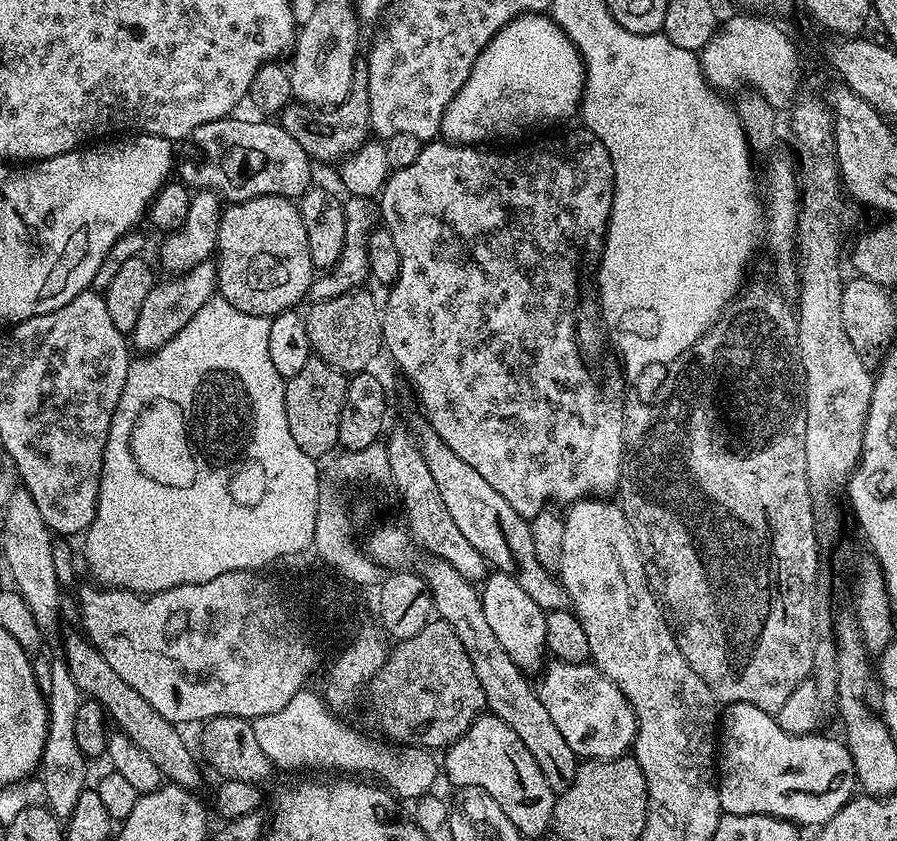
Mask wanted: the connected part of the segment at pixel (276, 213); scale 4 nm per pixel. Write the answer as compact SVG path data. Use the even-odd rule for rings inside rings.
M255 196L249 201L229 203L220 214L214 263L219 295L230 306L238 306L246 314L269 318L295 309L296 303L307 297L314 279L310 242L306 242L306 226L299 207L291 199L276 196Z

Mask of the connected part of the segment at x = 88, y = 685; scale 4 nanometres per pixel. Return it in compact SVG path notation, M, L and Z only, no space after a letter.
M76 632L63 637L65 640L62 659L68 663L70 674L81 693L100 701L111 723L115 727L117 724L121 733L127 734L139 748L146 750L148 757L154 761L154 766L160 768L160 775L165 781L180 784L189 790L199 789L200 768L196 765L187 742L180 737L181 729L162 718L162 714L158 714L158 710L154 710L154 706L150 706L150 702L146 702L146 698L142 698L142 694L134 690L134 686L130 686L110 667L110 662L102 658L102 654L88 641L88 637Z

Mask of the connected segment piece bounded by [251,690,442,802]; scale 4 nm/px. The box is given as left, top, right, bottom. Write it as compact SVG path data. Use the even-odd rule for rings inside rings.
M305 690L294 694L282 710L275 714L262 714L257 720L251 721L254 738L258 738L258 746L262 746L265 759L277 768L345 768L345 773L359 774L379 782L389 792L395 794L401 801L415 802L420 797L429 795L436 784L436 775L441 775L442 768L431 751L427 748L409 747L407 750L391 752L387 743L379 744L376 740L367 740L360 732L355 732L348 724L343 724L341 717L333 712L324 701L319 691Z

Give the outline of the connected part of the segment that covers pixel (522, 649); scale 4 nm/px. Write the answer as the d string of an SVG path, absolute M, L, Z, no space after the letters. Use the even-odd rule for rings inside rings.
M489 571L482 581L479 593L482 611L486 613L486 623L490 625L490 630L494 630L498 642L502 642L502 650L506 650L506 654L510 654L512 661L519 668L523 668L525 673L532 674L536 667L539 669L540 659L546 656L546 613L544 609L540 608L538 602L534 602L534 598L530 598L530 594L526 594L526 590L522 590L522 586L518 586L518 582L514 582L514 578L505 572Z

